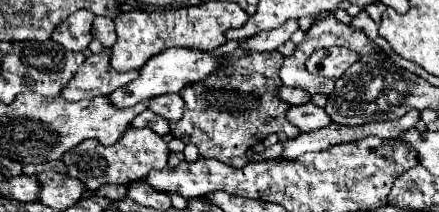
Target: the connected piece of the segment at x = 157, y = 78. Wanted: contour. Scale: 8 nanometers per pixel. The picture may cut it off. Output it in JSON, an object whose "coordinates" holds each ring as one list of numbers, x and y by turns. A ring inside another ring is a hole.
{"coordinates":[[169,48,169,50,163,50,161,54,149,58,149,62,145,62,145,66,139,70,139,76,133,82,129,82,129,86,121,86,121,90,115,90,115,94,109,94,109,100,117,108,129,108,143,100,155,98,155,96,181,92,187,84,205,80,213,70,221,68,225,62,227,62,227,56,217,58,217,56,213,56,209,52,201,52,201,50]]}

